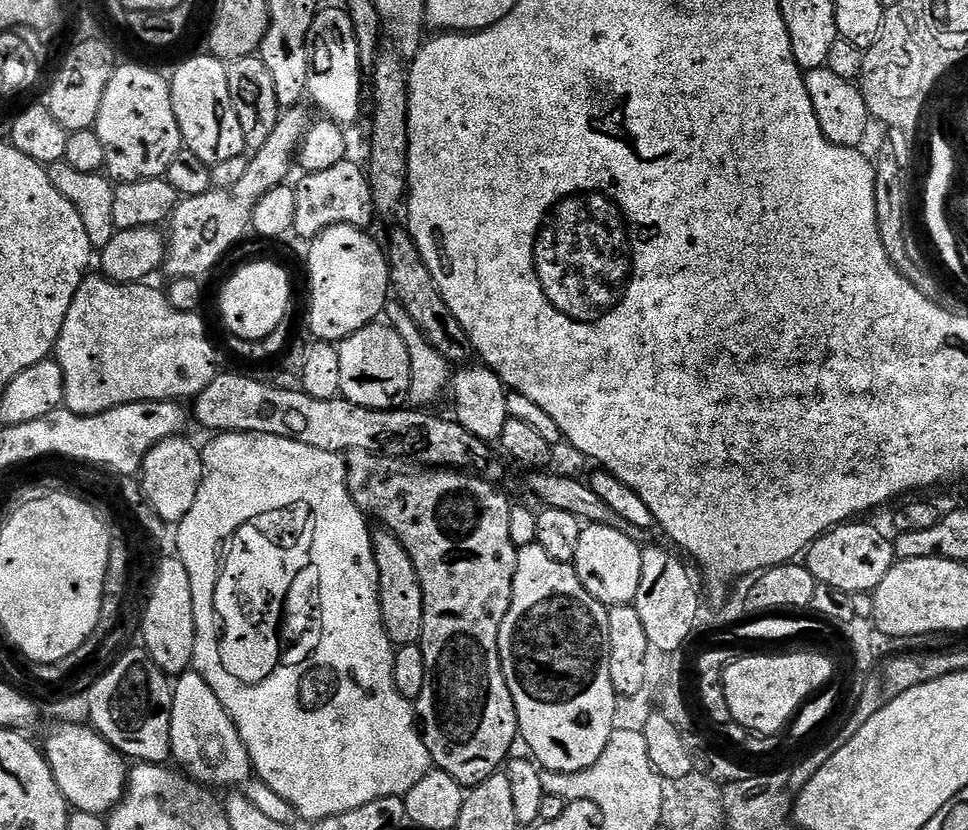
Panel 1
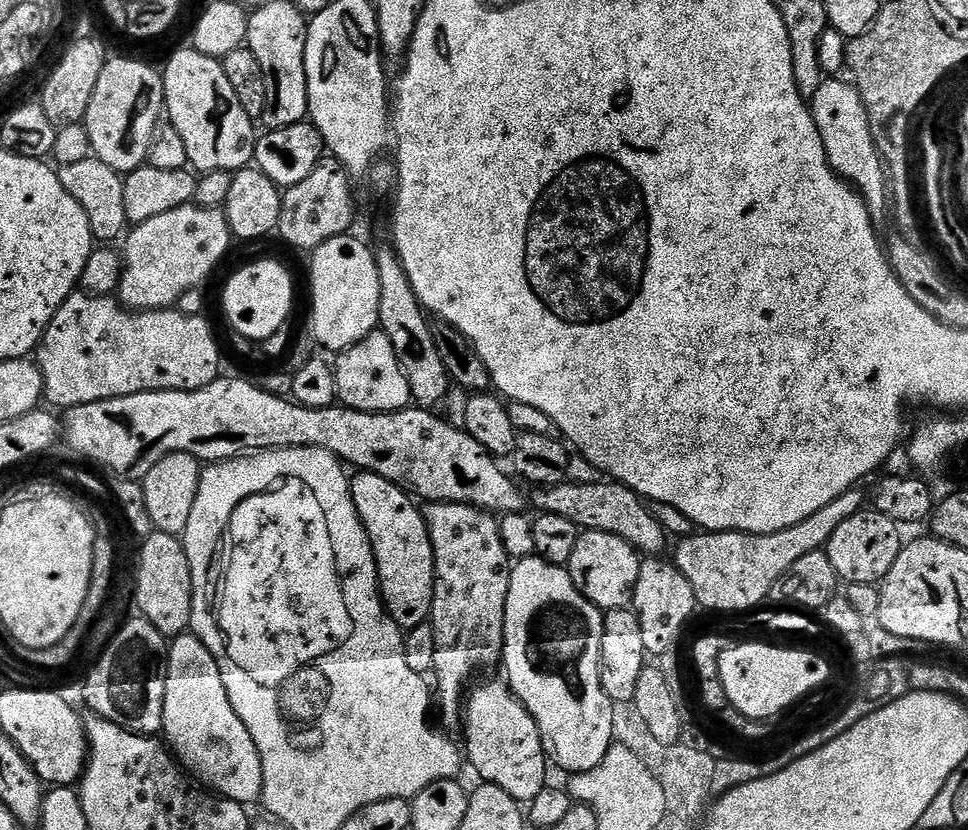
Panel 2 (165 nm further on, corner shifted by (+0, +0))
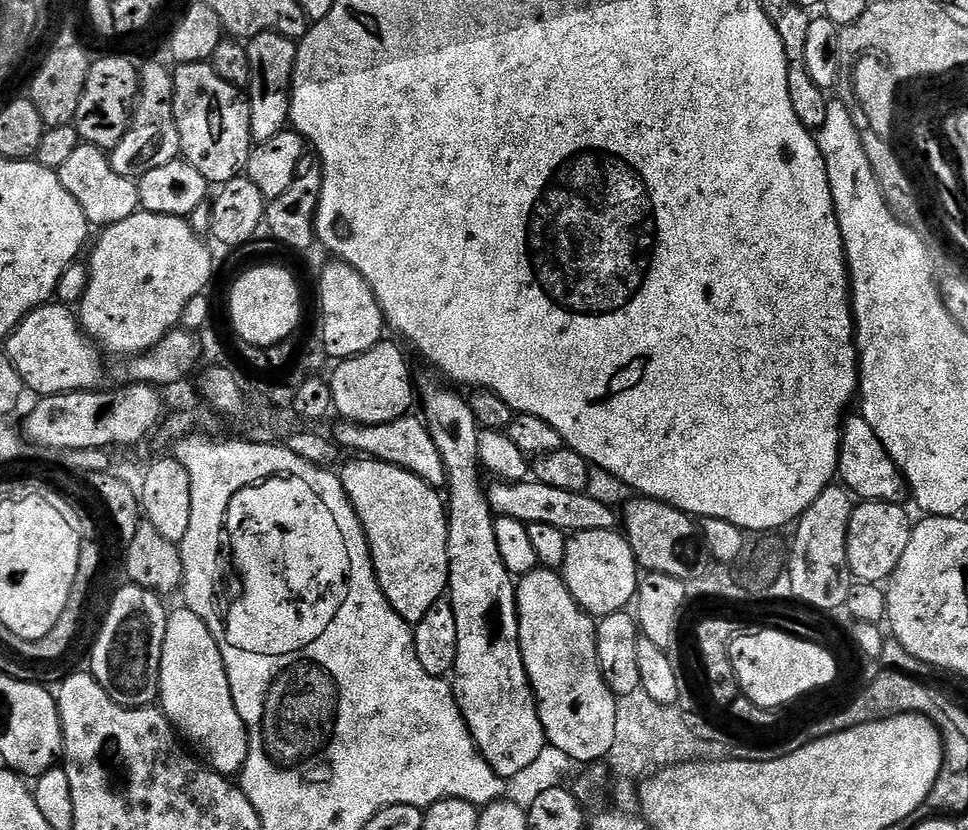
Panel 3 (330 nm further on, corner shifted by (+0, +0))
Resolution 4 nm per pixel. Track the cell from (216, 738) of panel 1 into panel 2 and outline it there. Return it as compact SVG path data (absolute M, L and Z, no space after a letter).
M191 634L175 637L171 641L164 678L166 698L162 736L173 757L198 784L217 795L226 796L228 800L252 806L252 803L261 801L264 793L261 756L258 746L254 746L254 738L250 738L250 730L242 726L242 718L238 718L238 714L234 714L234 706L230 706L230 694L226 694L226 686L222 682L221 661L218 656L216 660L214 652Z

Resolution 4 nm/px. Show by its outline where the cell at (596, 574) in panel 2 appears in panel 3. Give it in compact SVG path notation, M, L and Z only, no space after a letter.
M586 530L569 535L562 575L570 594L593 618L625 611L636 599L638 565L634 550L630 550L628 537L616 530Z

